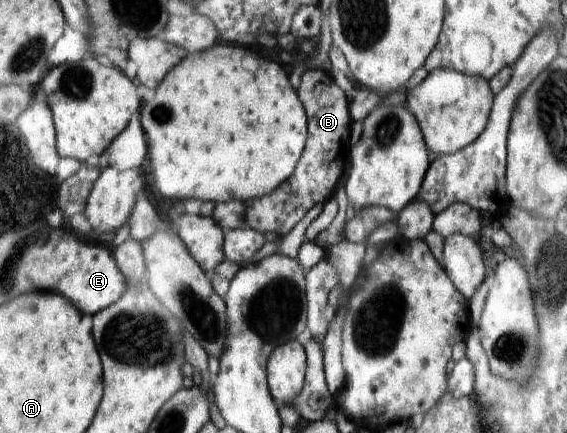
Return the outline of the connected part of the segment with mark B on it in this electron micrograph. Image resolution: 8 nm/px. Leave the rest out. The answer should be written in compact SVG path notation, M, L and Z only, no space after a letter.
M309 68L301 75L299 99L308 119L308 136L294 172L277 189L257 199L245 201L246 227L261 233L287 235L318 203L327 203L345 178L351 149L348 97L327 69Z

